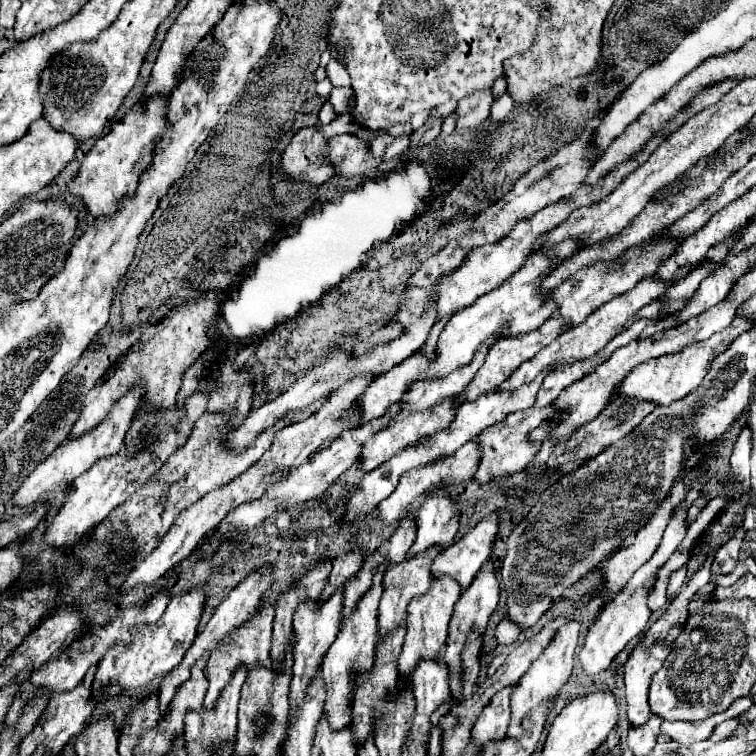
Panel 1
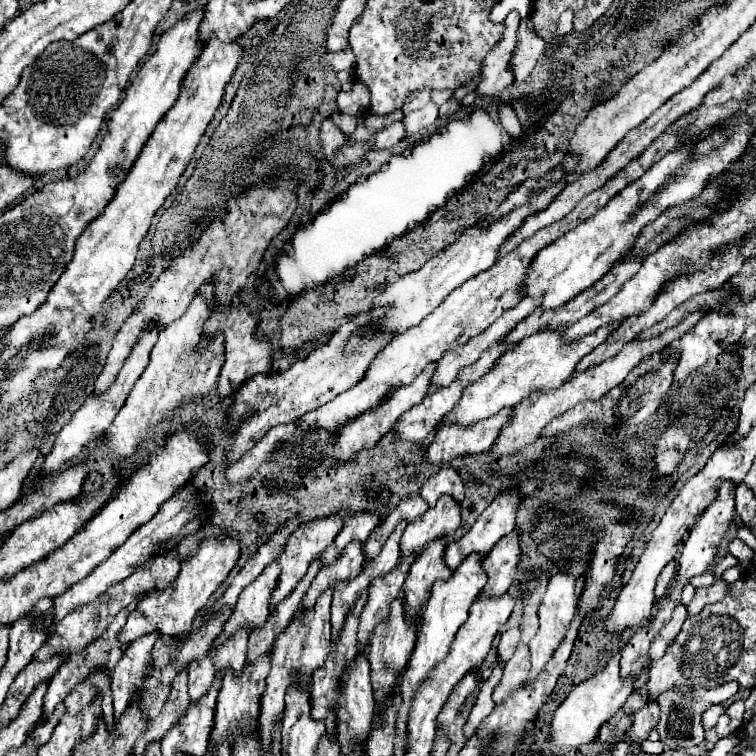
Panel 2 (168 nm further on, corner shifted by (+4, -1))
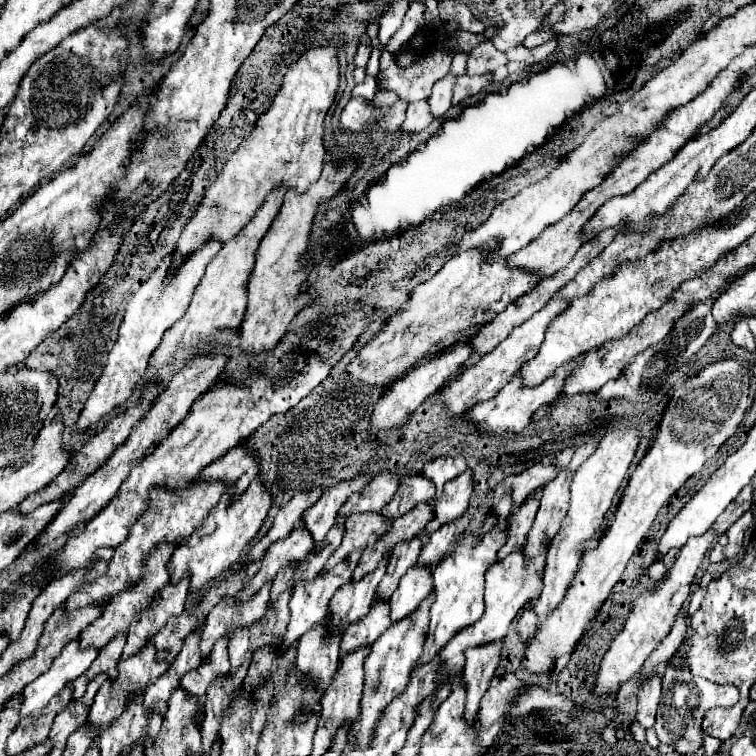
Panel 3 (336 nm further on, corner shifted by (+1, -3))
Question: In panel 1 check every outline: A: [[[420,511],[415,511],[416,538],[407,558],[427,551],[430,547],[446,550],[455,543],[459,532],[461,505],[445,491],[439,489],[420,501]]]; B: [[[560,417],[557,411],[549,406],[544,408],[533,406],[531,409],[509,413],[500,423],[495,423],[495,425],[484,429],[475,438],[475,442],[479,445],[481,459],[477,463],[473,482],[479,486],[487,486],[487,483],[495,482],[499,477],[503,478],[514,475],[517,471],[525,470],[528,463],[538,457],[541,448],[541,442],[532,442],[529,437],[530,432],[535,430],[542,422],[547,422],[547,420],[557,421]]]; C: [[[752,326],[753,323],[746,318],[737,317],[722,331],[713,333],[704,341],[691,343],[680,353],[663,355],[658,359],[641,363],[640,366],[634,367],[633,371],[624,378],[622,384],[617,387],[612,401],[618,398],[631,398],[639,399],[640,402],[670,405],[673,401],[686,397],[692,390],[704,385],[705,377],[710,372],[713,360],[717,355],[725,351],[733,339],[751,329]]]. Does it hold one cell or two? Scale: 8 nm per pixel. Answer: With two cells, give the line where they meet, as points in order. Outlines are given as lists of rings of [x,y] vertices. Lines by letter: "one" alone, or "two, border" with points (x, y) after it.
A: one
B: one
C: one

